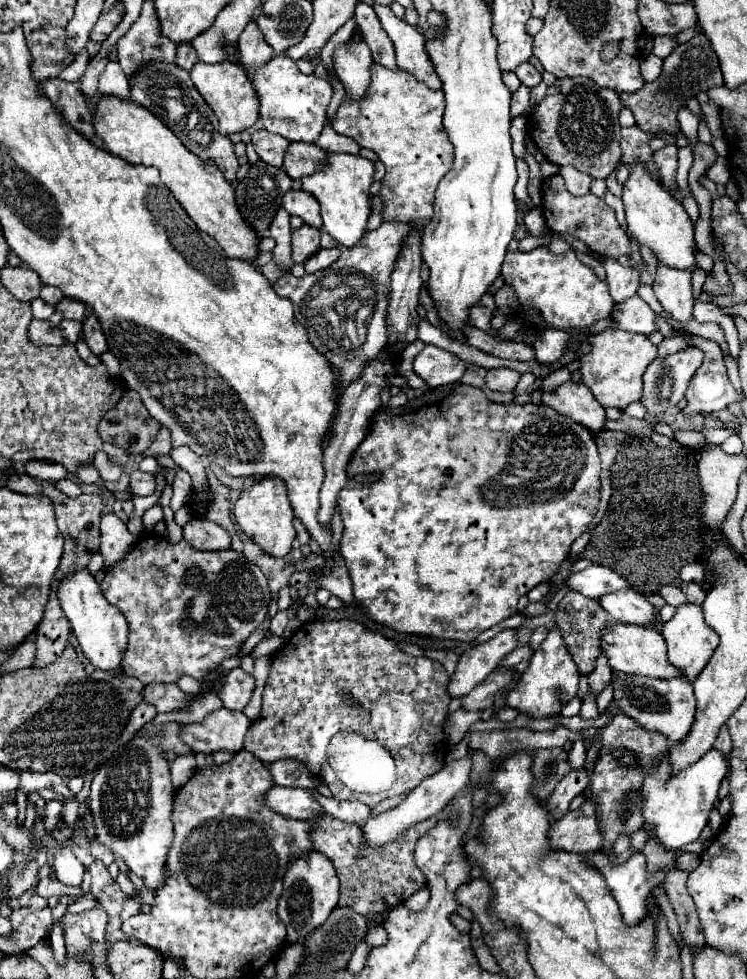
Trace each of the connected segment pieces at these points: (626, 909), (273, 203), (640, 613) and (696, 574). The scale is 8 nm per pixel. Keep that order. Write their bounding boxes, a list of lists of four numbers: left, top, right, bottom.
[[588,851,656,925],[236,159,292,237],[598,591,658,627],[680,563,708,581]]

